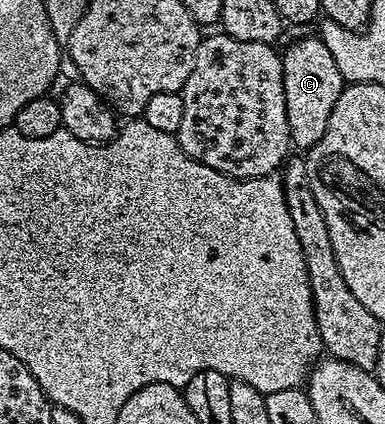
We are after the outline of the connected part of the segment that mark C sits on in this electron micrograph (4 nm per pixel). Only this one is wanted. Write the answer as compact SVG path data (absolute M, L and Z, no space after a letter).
M319 36L300 38L288 51L283 51L282 76L292 146L300 149L297 151L307 152L322 140L322 132L326 132L326 126L330 124L330 114L334 112L334 104L338 104L338 96L342 96L346 83L342 72L338 72L338 64L334 64L334 56L330 56L330 48L326 48Z

